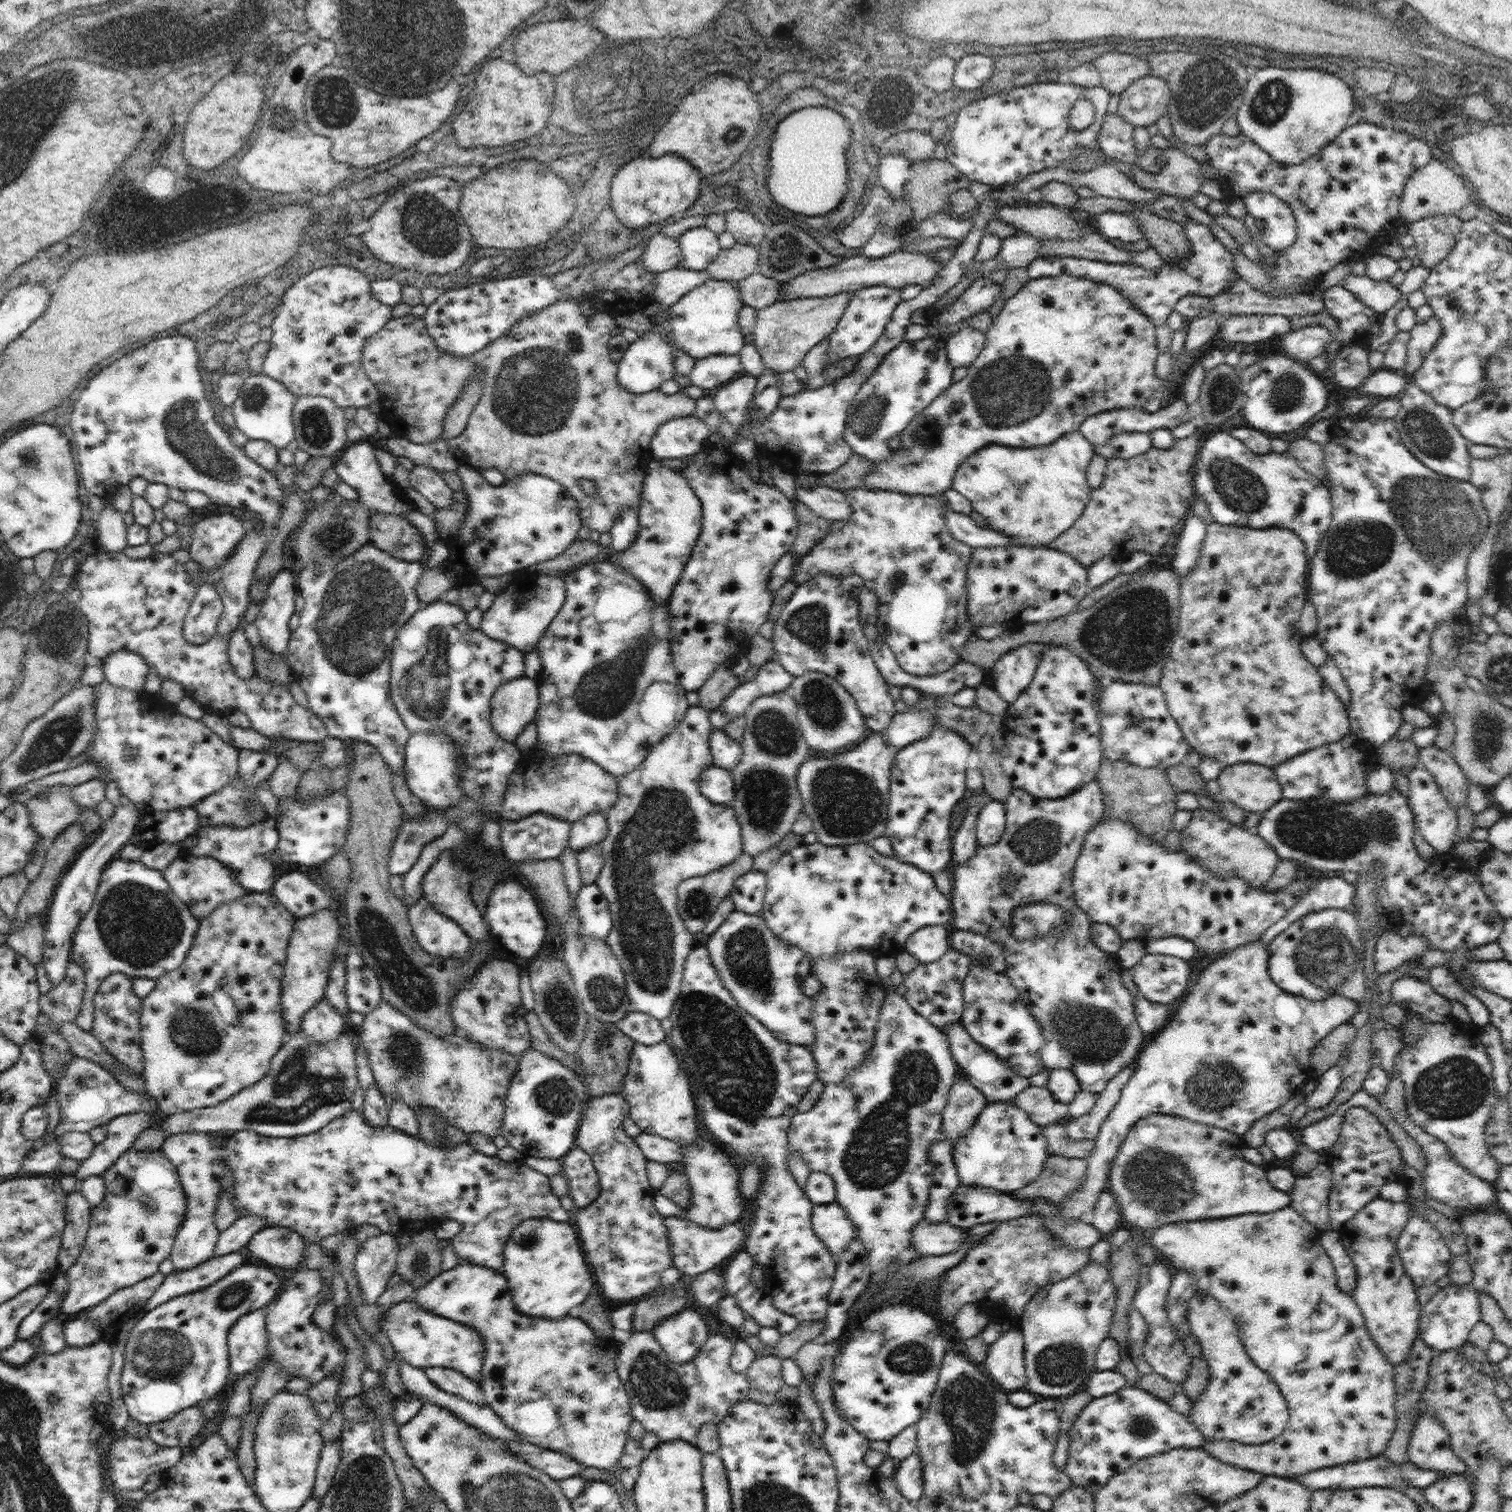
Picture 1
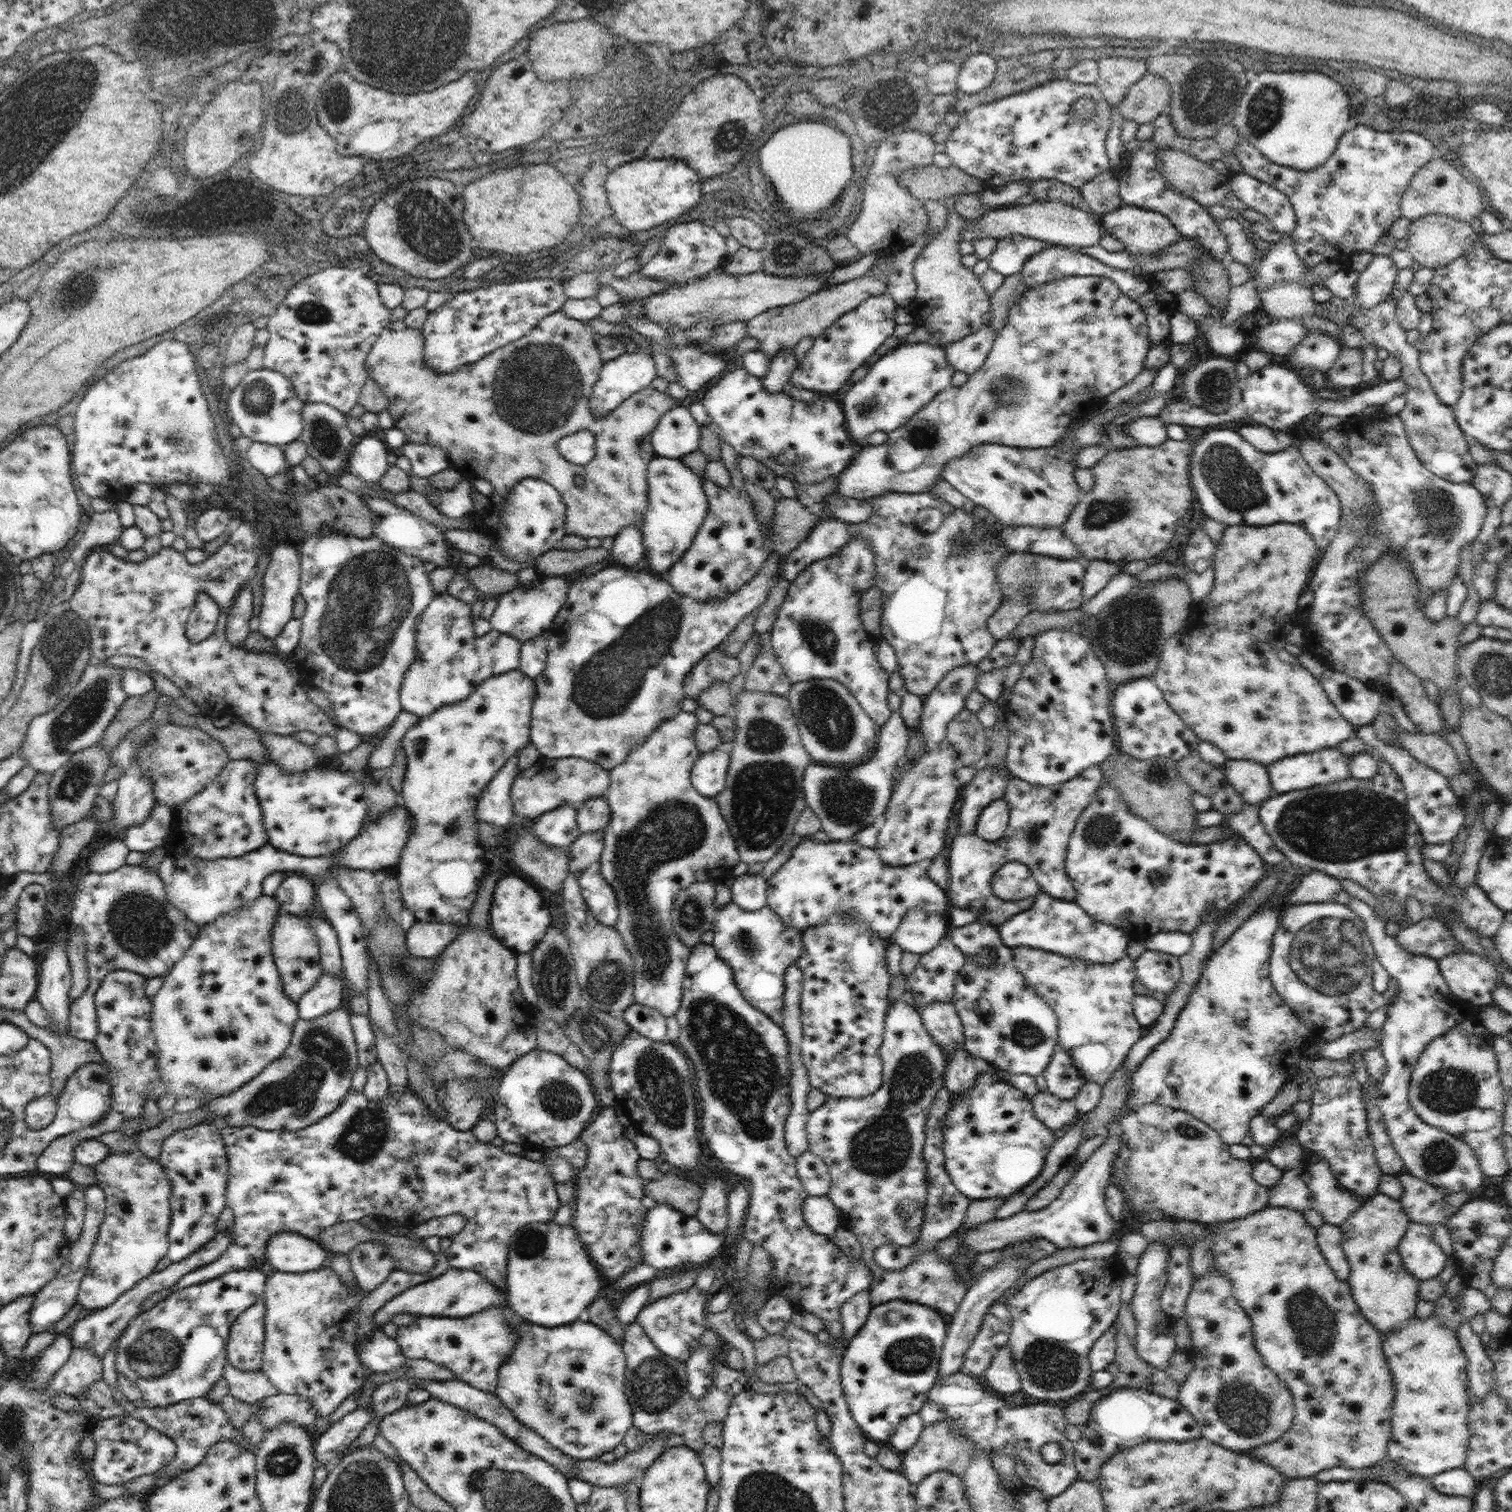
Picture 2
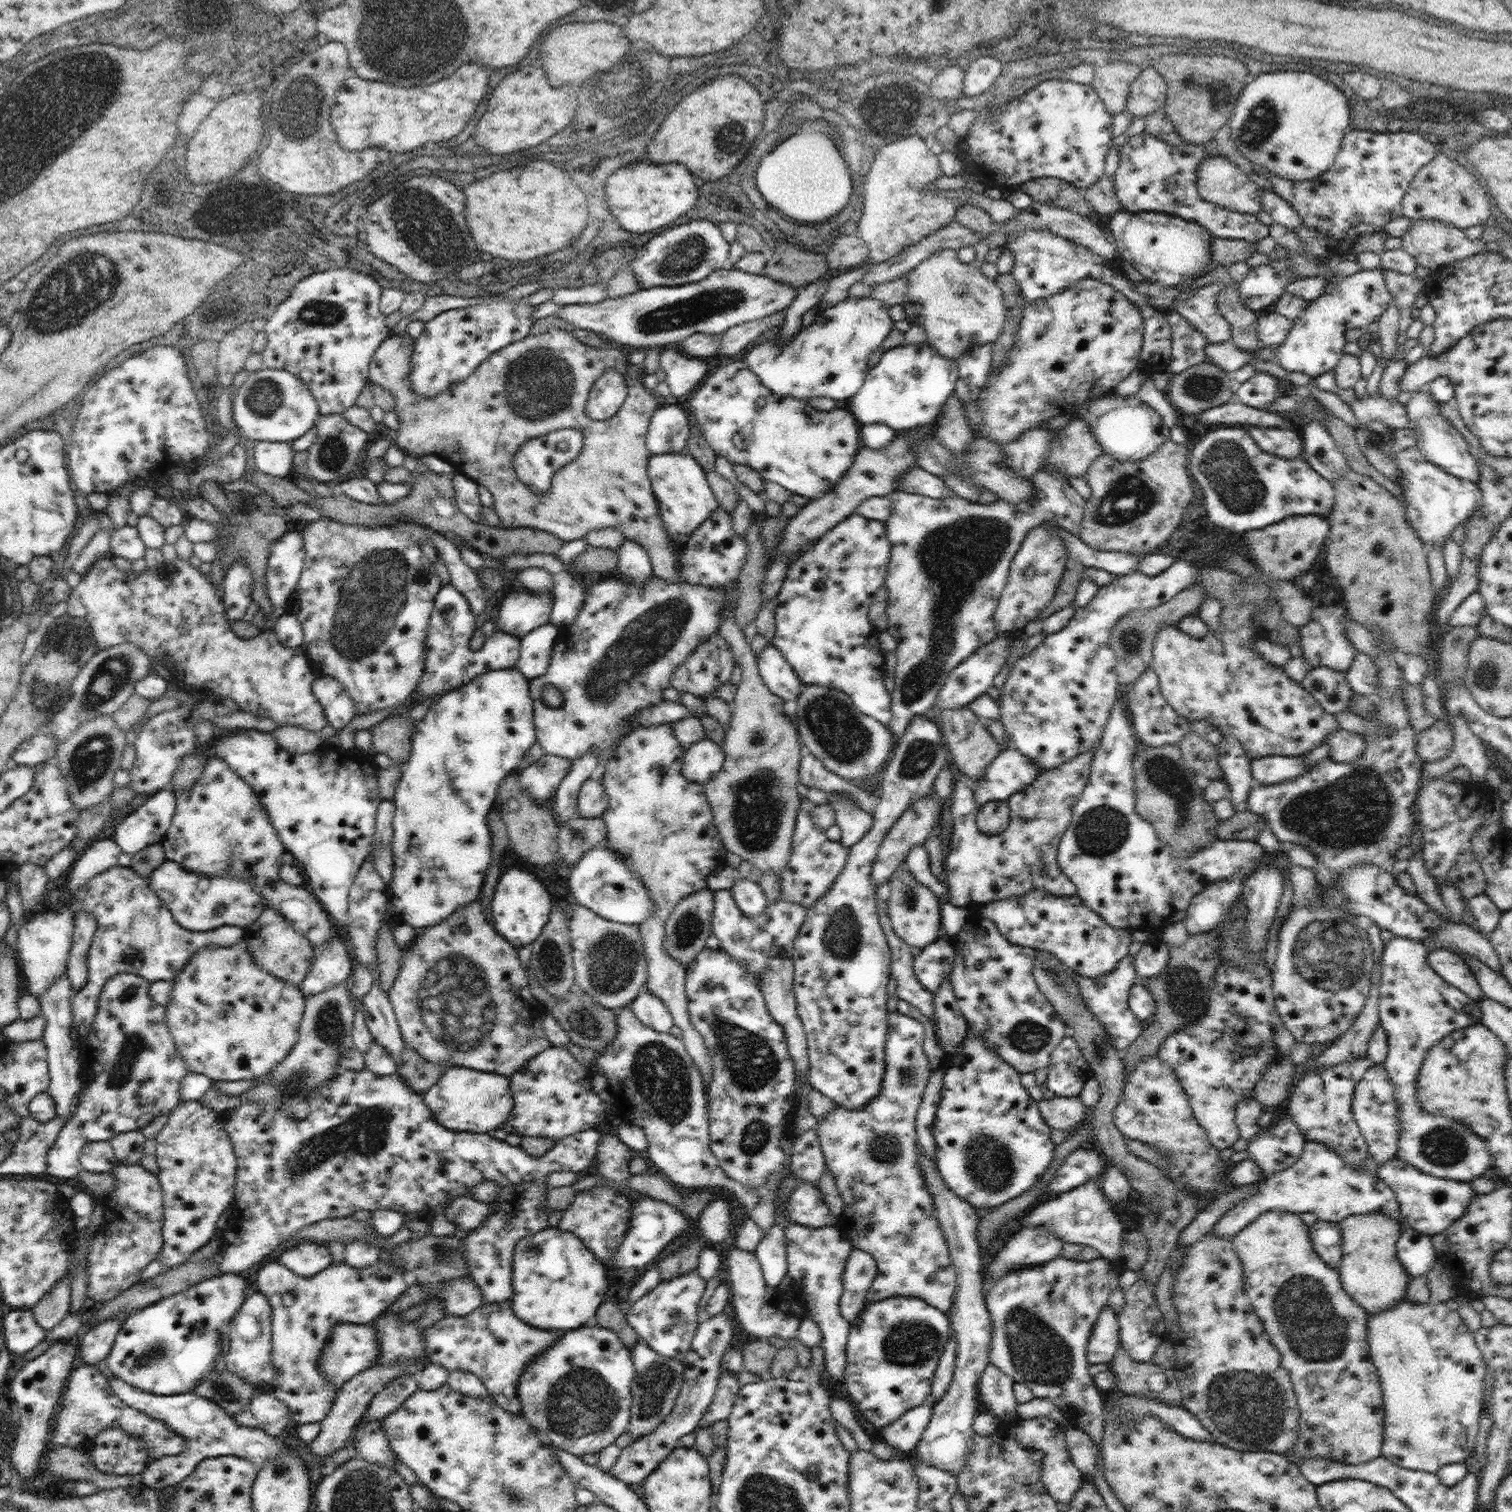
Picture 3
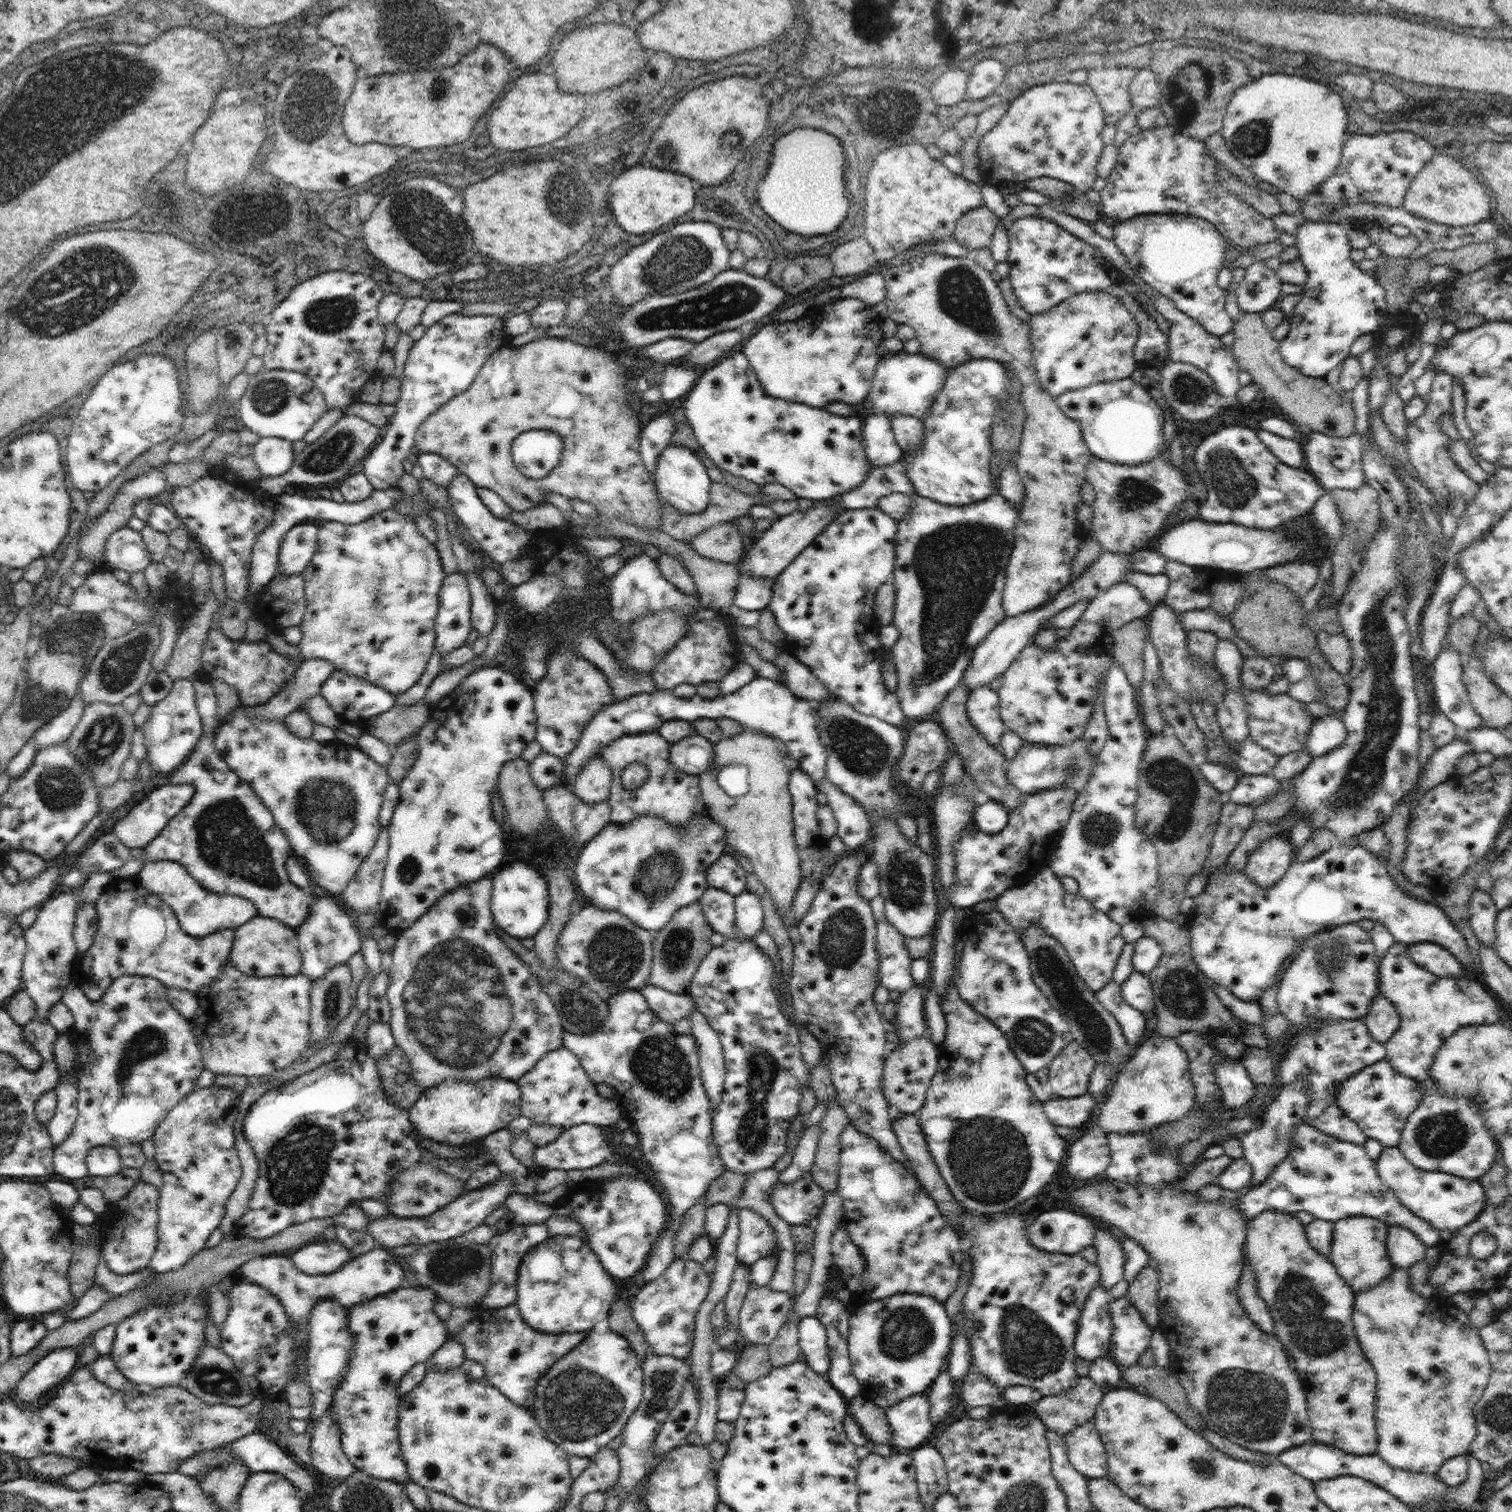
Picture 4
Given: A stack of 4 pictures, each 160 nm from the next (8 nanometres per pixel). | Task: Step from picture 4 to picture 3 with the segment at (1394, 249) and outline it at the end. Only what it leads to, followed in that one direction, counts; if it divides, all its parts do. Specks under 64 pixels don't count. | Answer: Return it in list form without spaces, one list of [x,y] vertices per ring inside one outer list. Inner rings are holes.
[[[1416,219],[1411,221],[1411,226],[1401,236],[1401,239],[1403,250],[1406,250],[1419,265],[1428,267],[1432,272],[1453,264],[1455,261],[1462,261],[1480,252],[1487,251],[1487,246],[1491,246],[1482,238],[1470,238],[1464,232],[1464,229],[1436,219]]]

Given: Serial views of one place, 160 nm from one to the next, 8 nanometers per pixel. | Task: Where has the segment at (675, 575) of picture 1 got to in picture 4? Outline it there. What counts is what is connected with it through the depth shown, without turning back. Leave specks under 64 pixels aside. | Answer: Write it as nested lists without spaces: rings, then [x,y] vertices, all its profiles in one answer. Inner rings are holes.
[[[667,446],[658,457],[655,471],[653,472],[655,487],[659,496],[677,511],[686,514],[698,514],[706,510],[711,497],[711,484],[706,466],[696,455],[696,451],[685,446]]]

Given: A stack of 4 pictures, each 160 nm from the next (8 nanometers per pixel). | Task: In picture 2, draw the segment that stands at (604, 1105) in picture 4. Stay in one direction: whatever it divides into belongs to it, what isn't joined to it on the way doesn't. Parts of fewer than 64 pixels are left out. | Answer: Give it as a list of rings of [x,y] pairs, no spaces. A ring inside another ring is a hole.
[[[538,1046],[528,1054],[518,1057],[502,1076],[495,1093],[495,1125],[498,1136],[506,1143],[518,1144],[528,1149],[558,1149],[576,1141],[596,1112],[596,1093],[588,1072],[570,1066],[559,1054],[545,1051]]]

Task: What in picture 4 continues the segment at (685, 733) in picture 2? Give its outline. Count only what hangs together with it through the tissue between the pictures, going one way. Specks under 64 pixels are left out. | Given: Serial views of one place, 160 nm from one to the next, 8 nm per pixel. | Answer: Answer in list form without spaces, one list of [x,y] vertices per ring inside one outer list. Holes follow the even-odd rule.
[[[657,732],[634,733],[624,735],[606,744],[602,749],[601,756],[608,762],[612,771],[612,784],[609,798],[610,820],[614,824],[625,824],[643,814],[653,814],[658,818],[665,818],[672,828],[687,828],[691,826],[689,822],[695,820],[697,816],[705,814],[704,799],[699,787],[701,776],[692,776],[687,772],[680,771],[679,768],[670,760],[671,742],[666,741]],[[631,762],[641,762],[649,771],[646,782],[633,791],[626,791],[622,787],[620,774]],[[696,1009],[689,1012],[691,1035],[698,1045],[698,1058],[702,1070],[702,1085],[706,1096],[710,1098],[710,1118],[714,1120],[718,1104],[724,1096],[726,1078],[725,1060],[722,1043],[718,1034],[710,1026],[708,1019]]]

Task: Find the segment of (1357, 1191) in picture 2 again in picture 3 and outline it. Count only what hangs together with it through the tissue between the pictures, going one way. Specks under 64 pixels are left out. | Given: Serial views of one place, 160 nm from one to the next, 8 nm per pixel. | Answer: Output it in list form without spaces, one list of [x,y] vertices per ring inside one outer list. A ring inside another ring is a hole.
[[[1365,1054],[1356,1060],[1341,1062],[1322,1071],[1308,1065],[1297,1075],[1288,1096],[1288,1111],[1305,1140],[1320,1142],[1330,1147],[1353,1168],[1364,1168],[1364,1158],[1369,1155],[1368,1146],[1360,1133],[1359,1126],[1354,1121],[1352,1112],[1354,1087],[1358,1085],[1372,1064],[1374,1062],[1371,1062],[1369,1056]]]

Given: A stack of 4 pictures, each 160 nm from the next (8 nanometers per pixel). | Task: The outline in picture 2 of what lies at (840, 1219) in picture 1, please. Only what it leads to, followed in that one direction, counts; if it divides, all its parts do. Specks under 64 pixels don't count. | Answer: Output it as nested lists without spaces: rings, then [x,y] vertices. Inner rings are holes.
[[[808,1194],[802,1206],[802,1216],[808,1226],[818,1234],[832,1237],[839,1229],[839,1209],[834,1206],[827,1195],[814,1196]]]

